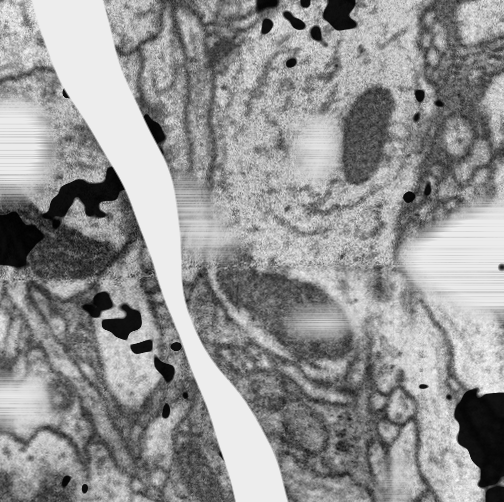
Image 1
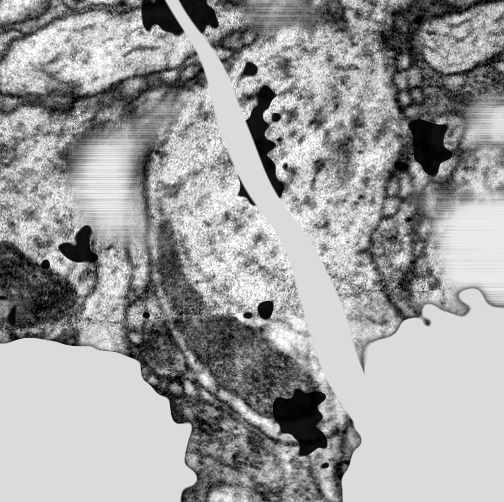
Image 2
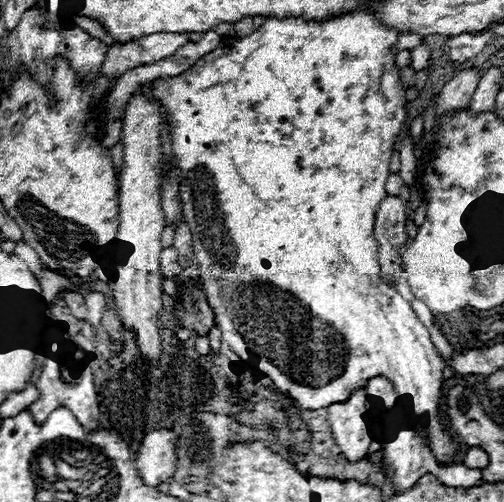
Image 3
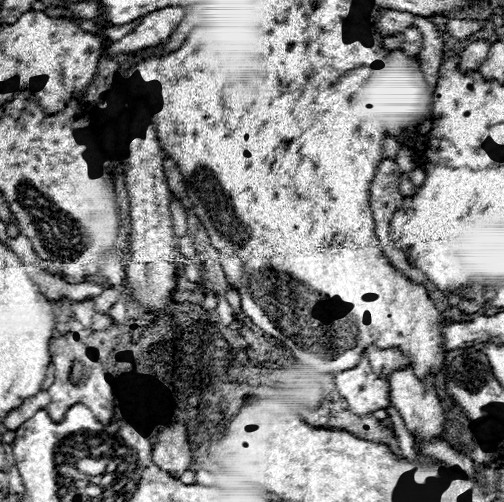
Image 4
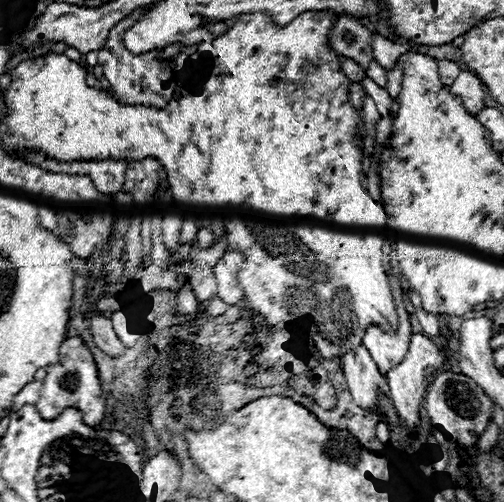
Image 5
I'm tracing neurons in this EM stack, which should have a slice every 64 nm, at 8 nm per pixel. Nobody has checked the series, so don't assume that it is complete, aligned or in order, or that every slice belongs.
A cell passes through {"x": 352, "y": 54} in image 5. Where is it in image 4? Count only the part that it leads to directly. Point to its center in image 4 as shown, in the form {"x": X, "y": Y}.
{"x": 391, "y": 21}

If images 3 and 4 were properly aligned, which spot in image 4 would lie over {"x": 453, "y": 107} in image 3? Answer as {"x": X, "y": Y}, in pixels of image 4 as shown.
{"x": 459, "y": 83}

